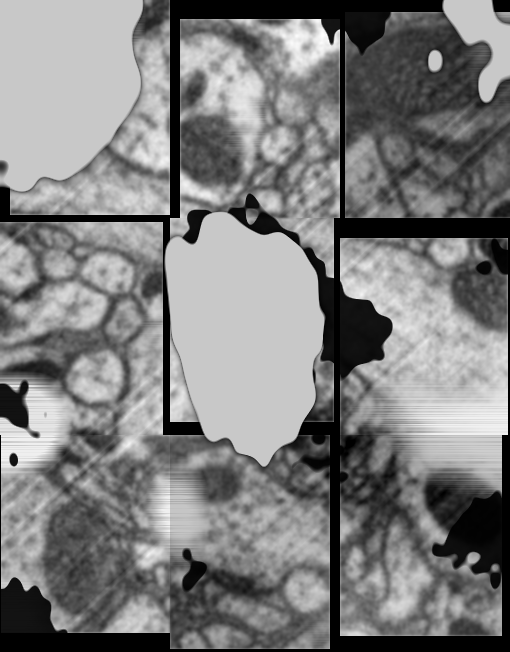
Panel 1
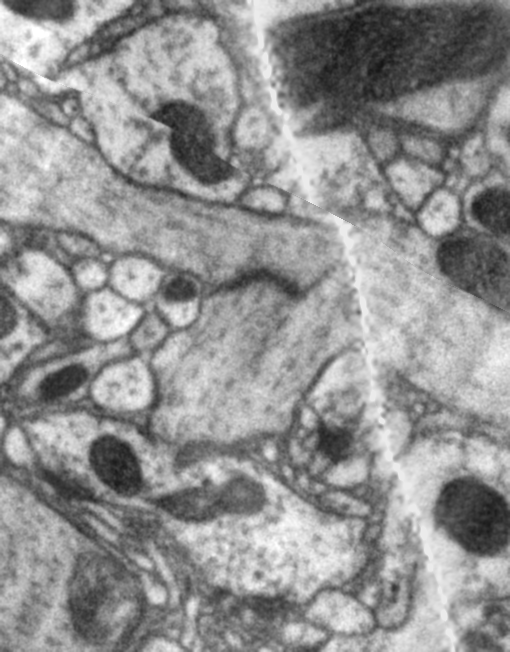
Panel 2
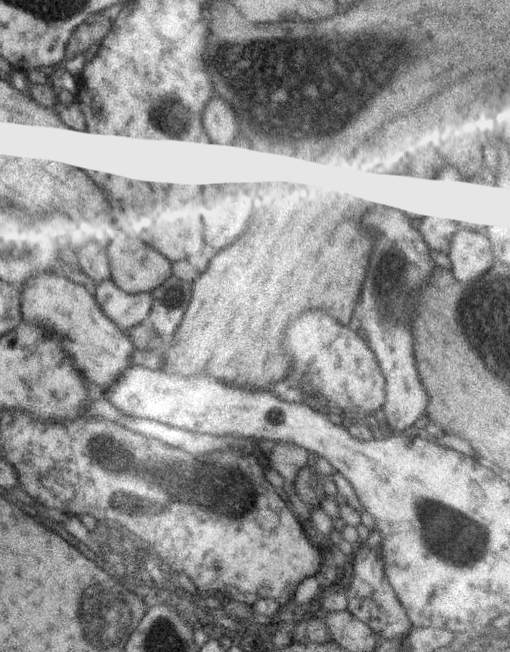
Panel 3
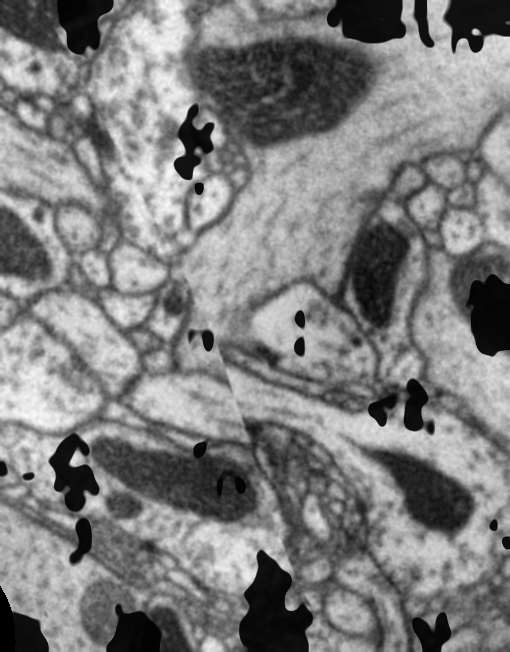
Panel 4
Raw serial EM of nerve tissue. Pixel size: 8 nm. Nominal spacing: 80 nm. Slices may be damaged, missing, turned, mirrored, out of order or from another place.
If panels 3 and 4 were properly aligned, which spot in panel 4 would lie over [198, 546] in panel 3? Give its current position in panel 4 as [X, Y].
[199, 543]

